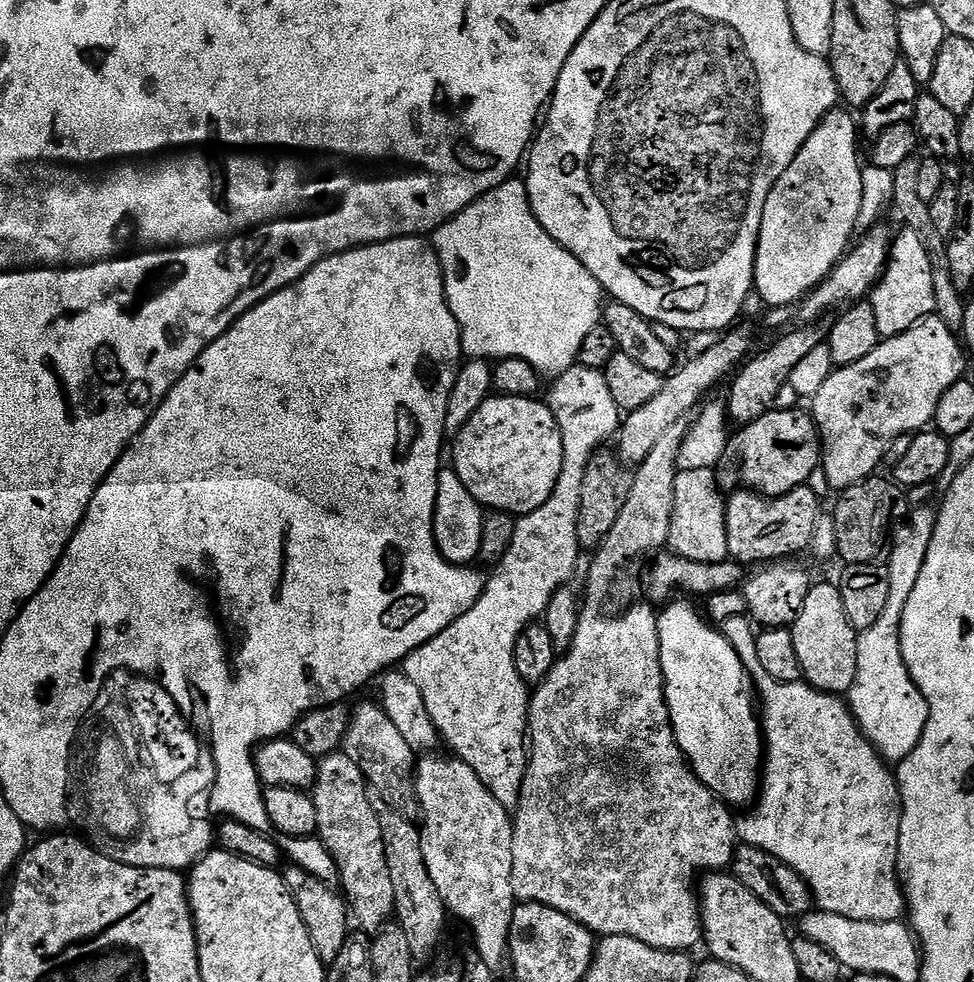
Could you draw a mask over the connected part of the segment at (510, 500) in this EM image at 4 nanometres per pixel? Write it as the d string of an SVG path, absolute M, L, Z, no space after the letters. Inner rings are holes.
M489 395L488 399L474 410L470 422L458 433L456 445L452 448L451 467L456 469L458 478L470 490L470 494L485 509L497 512L511 512L519 518L527 512L538 510L554 486L558 486L558 474L562 474L562 434L558 422L543 399L531 396Z

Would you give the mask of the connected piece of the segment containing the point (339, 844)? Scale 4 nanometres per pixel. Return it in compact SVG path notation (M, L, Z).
M343 751L334 752L319 761L310 795L318 810L316 831L337 863L338 884L348 902L351 919L355 923L357 920L363 931L375 934L393 919L396 899L386 862L386 846L382 842L380 814L377 805L372 805L368 782L349 756Z

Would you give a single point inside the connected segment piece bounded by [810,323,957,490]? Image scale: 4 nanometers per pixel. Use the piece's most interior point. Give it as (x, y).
(894, 391)

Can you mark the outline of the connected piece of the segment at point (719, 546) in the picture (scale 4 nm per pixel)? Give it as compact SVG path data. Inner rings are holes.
M715 469L677 471L674 484L674 510L671 514L669 549L678 556L691 555L697 560L715 562L725 559L729 552L726 537L725 497L716 481Z

